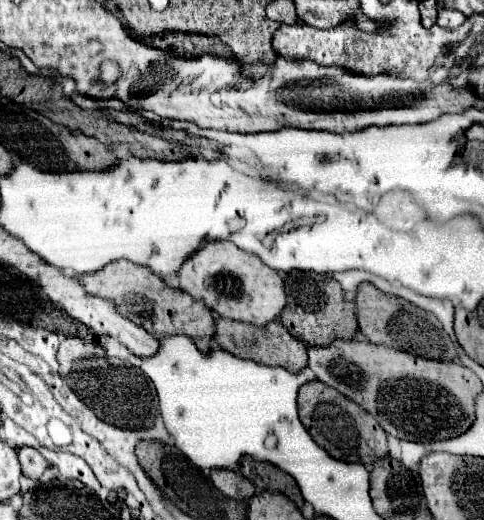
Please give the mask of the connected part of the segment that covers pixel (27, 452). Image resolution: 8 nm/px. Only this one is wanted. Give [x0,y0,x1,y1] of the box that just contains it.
[17,446,49,478]

